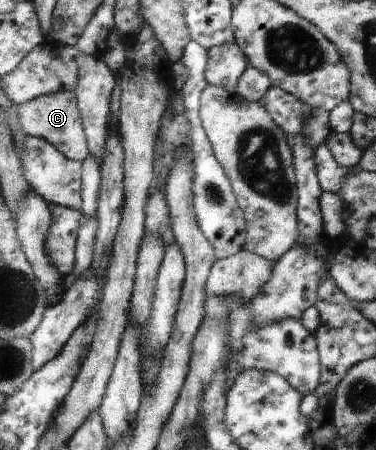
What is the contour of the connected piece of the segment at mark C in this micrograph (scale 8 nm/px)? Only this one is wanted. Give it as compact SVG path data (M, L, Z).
M60 91L17 106L17 113L19 114L19 123L30 136L47 140L69 159L82 163L92 154L88 148L83 117L79 113L78 106L78 99L72 91Z

